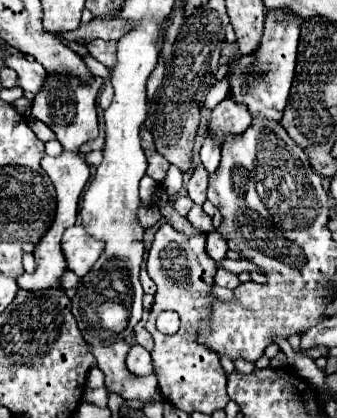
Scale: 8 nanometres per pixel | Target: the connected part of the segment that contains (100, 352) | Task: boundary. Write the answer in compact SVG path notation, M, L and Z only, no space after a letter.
M119 340L110 346L94 346L88 344L88 350L94 354L98 368L106 376L106 388L110 392L118 392L126 400L148 402L158 392L158 380L153 377L132 376L127 369L125 360L131 346Z

